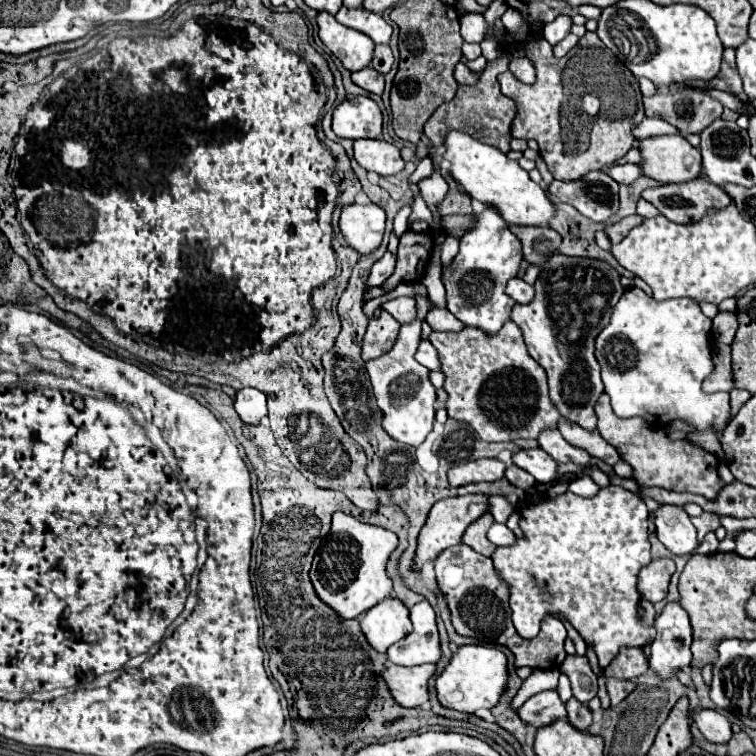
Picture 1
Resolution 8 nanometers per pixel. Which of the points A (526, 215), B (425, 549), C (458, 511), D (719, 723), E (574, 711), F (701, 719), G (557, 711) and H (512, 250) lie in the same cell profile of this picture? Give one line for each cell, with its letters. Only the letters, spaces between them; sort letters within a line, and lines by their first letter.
A
B C
D F
E
G
H

